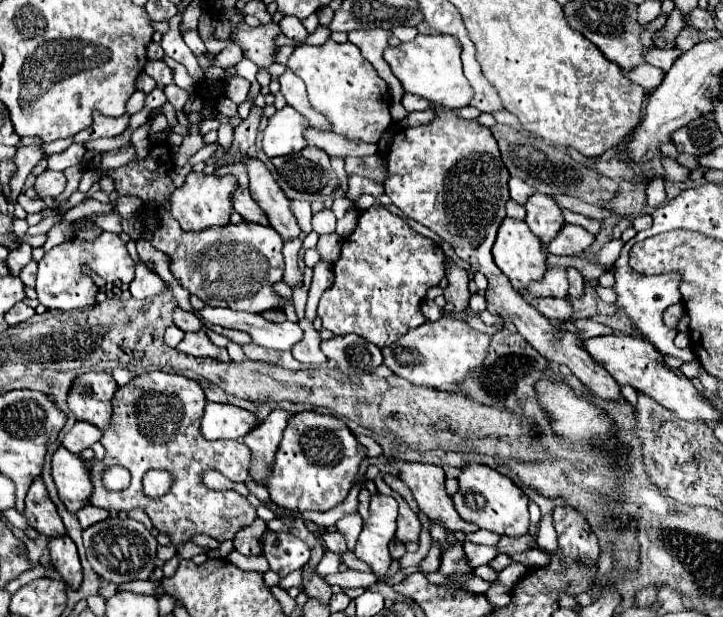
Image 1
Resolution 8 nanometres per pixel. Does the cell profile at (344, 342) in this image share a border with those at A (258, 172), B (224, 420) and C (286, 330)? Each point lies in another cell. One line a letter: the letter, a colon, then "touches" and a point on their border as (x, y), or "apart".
A: apart
B: apart
C: apart

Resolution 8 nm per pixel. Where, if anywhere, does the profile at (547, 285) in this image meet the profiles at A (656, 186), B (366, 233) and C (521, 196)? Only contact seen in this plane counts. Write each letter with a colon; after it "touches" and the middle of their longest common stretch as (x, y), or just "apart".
A: apart
B: apart
C: apart

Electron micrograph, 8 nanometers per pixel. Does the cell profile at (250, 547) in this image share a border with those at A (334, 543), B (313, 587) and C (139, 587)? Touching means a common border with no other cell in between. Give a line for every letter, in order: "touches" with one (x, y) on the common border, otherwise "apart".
A: apart
B: apart
C: apart

